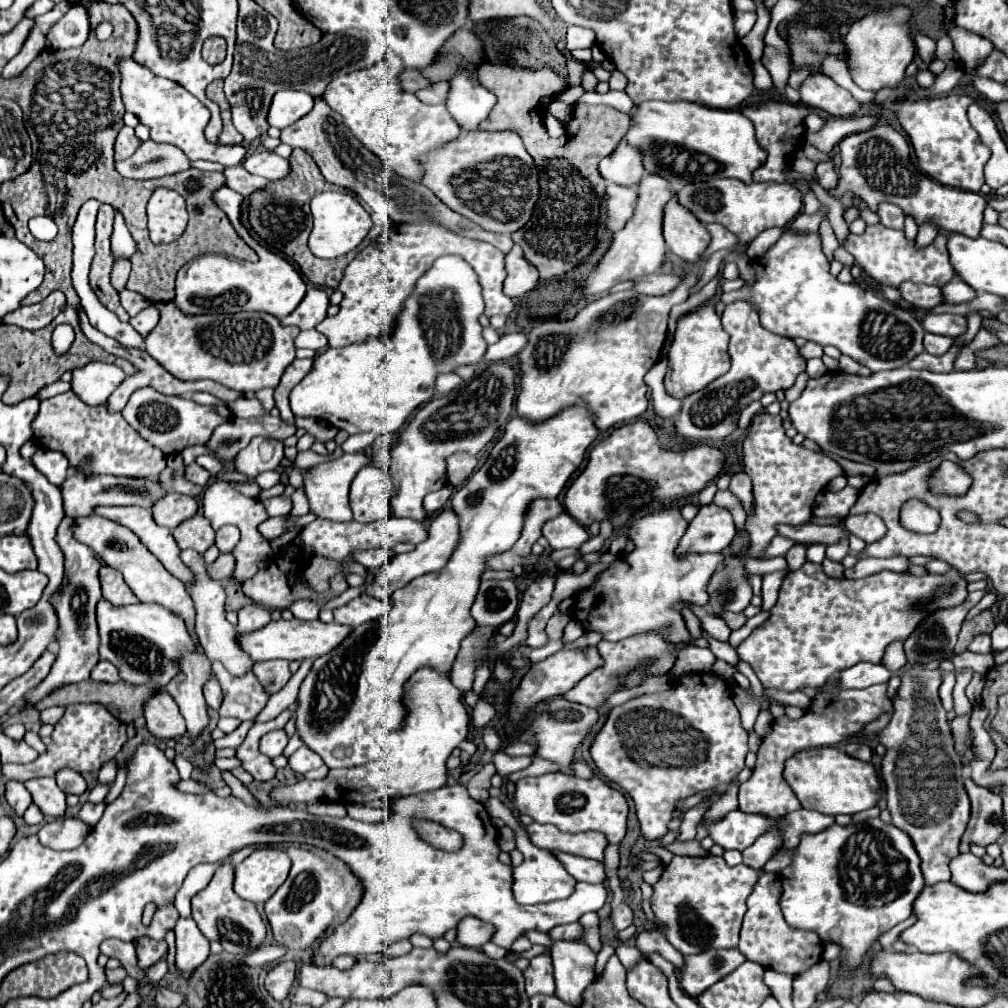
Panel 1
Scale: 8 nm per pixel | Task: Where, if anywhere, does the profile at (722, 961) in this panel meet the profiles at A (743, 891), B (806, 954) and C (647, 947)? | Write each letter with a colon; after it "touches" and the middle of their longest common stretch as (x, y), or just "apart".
A: touches (709, 949)
B: touches (742, 953)
C: touches (684, 963)

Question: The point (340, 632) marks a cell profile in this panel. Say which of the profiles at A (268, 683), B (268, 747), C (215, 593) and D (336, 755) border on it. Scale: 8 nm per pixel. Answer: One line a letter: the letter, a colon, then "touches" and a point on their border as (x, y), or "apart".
A: touches (272, 659)
B: apart
C: touches (245, 650)
D: touches (336, 646)

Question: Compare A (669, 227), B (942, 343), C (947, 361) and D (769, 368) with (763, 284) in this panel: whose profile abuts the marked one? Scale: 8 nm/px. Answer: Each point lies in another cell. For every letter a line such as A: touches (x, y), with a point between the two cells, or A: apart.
A: apart
B: touches (923, 342)
C: touches (915, 357)
D: touches (759, 318)

